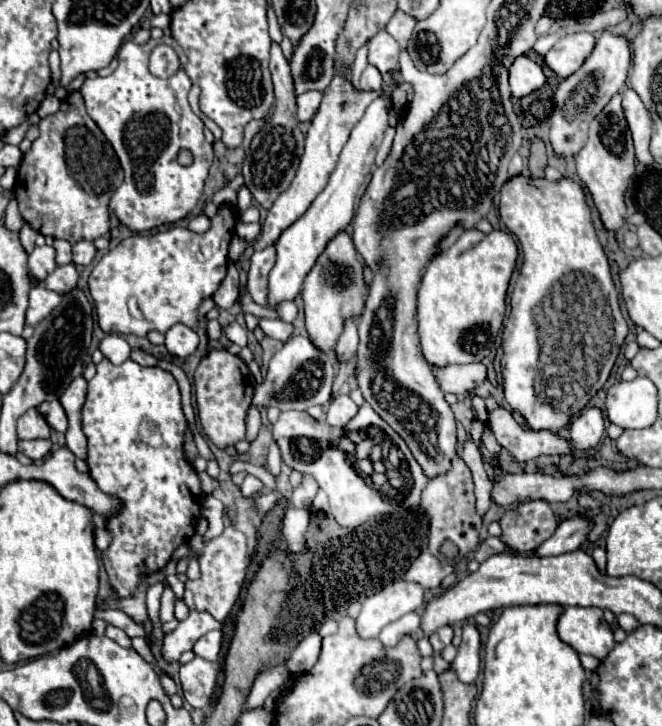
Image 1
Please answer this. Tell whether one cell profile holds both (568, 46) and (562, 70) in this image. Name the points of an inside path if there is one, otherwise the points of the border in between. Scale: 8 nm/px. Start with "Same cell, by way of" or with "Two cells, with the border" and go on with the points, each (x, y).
Same cell, by way of (563, 58)

